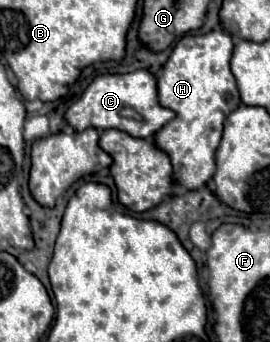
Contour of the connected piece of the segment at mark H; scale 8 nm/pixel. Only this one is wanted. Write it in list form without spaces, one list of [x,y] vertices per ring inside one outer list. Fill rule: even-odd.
[[[211,31],[205,35],[185,35],[175,49],[171,51],[167,63],[163,65],[161,75],[157,77],[157,91],[159,91],[159,103],[171,111],[175,111],[175,119],[171,119],[165,127],[161,127],[153,135],[153,143],[157,149],[165,151],[173,165],[173,179],[189,189],[195,191],[203,187],[215,173],[215,151],[219,147],[221,135],[223,135],[223,121],[225,117],[241,105],[235,77],[229,69],[229,59],[233,53],[233,41],[229,33],[225,31]]]

